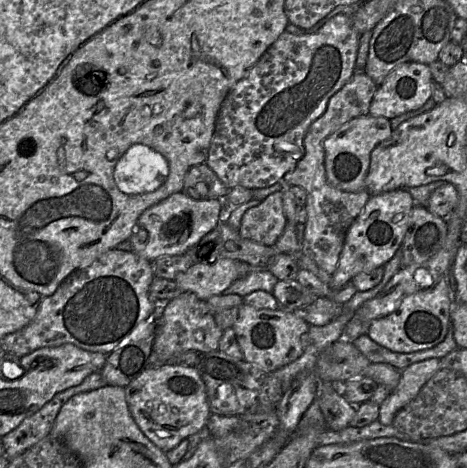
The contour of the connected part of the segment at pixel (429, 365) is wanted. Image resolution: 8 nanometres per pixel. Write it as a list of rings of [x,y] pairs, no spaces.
[[[430,358],[413,363],[401,370],[398,385],[389,392],[379,405],[378,421],[383,425],[391,425],[395,414],[407,405],[424,386],[424,384],[440,369],[440,359]]]

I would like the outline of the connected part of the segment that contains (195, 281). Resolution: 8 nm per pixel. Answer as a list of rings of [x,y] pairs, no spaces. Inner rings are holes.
[[[222,258],[211,264],[202,264],[202,263],[193,264],[187,269],[187,271],[179,273],[174,279],[174,281],[177,283],[180,292],[190,292],[195,294],[199,299],[207,301],[212,296],[223,294],[223,292],[233,282],[241,278],[243,275],[250,273],[251,269],[268,269],[268,268],[251,268],[247,263],[243,261],[231,258]]]

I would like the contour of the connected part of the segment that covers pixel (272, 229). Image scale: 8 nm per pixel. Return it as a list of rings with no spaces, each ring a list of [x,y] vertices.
[[[277,191],[244,213],[238,232],[245,239],[273,247],[286,225],[283,192]]]

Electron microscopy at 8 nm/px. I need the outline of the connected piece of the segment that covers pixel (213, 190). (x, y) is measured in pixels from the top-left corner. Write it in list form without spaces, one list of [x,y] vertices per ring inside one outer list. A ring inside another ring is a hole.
[[[206,163],[192,166],[185,174],[182,192],[194,199],[223,200],[228,188]]]

